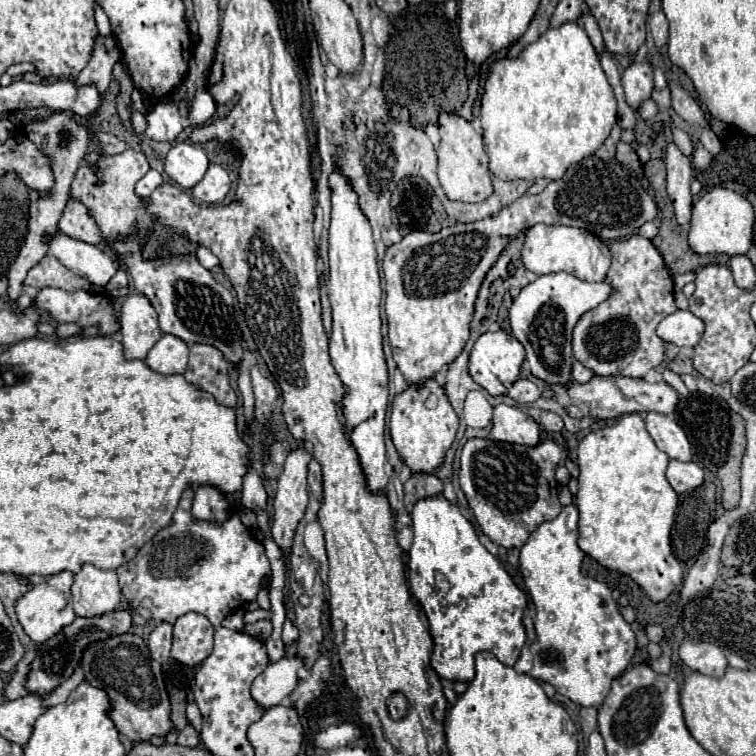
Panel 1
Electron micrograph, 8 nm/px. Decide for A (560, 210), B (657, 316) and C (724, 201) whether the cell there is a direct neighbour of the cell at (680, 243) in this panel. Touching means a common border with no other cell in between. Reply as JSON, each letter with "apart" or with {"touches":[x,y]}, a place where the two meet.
{"A":{"touches":[656,207]},"B":{"touches":[662,258]},"C":{"touches":[691,247]}}

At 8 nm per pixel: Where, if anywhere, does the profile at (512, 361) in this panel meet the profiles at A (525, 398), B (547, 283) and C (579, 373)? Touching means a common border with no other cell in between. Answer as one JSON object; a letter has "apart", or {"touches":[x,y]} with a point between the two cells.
{"A":{"touches":[512,383]},"B":{"touches":[519,343]},"C":"apart"}

